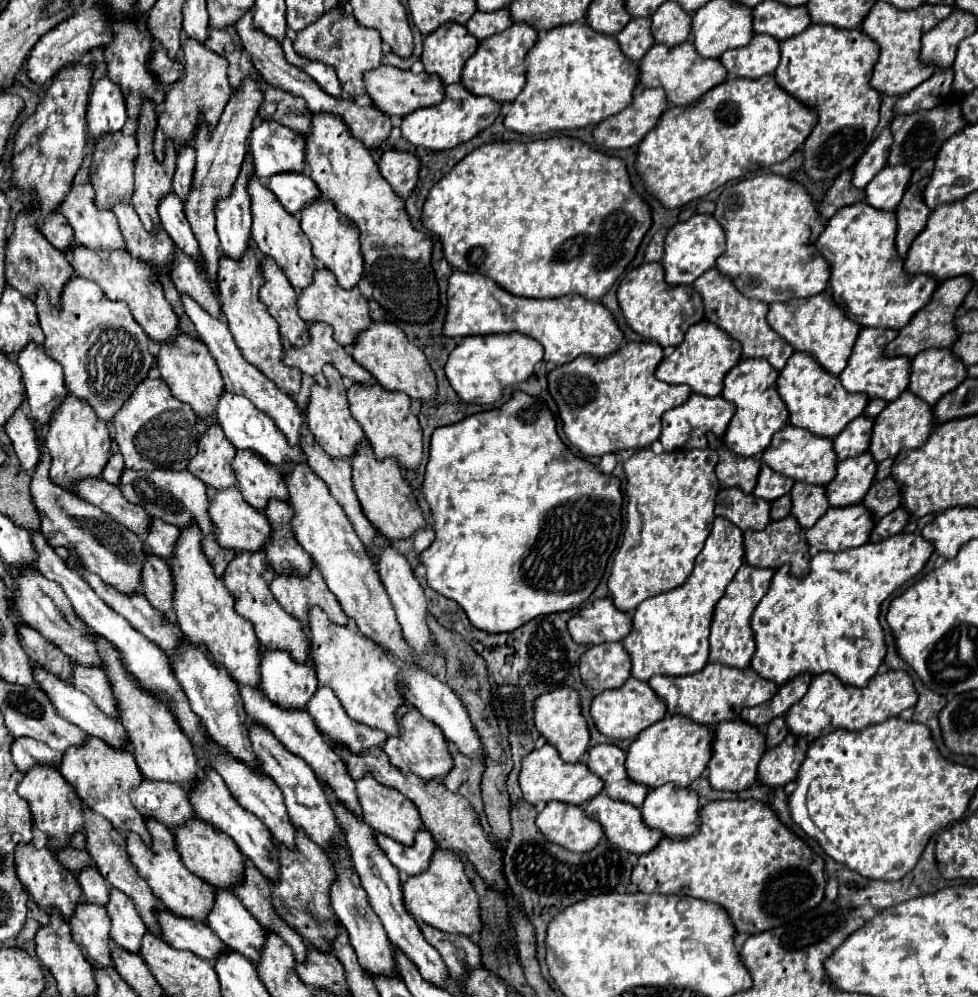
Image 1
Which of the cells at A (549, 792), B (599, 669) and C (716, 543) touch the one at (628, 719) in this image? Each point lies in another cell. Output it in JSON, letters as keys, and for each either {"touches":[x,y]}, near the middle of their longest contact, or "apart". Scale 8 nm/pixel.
{"A":"apart","B":{"touches":[613,688]},"C":{"touches":[639,679]}}

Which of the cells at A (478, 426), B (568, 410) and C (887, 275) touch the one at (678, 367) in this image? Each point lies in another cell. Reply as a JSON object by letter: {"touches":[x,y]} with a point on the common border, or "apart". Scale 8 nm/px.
{"A":"apart","B":{"touches":[666,381]},"C":"apart"}

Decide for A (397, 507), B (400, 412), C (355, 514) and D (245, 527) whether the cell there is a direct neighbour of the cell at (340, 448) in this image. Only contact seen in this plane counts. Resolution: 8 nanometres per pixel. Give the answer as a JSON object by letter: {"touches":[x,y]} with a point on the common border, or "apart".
{"A":{"touches":[357,449]},"B":{"touches":[353,416]},"C":{"touches":[319,444]},"D":"apart"}

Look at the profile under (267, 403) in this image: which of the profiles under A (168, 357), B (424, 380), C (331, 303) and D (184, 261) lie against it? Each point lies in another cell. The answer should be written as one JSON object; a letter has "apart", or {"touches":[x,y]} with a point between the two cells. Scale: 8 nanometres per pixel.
{"A":{"touches":[215,363]},"B":"apart","C":"apart","D":{"touches":[201,306]}}

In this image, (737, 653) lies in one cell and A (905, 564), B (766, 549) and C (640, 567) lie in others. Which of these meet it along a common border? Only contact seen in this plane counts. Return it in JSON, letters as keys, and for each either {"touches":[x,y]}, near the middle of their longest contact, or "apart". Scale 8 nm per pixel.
{"A":{"touches":[751,616]},"B":{"touches":[759,568]},"C":"apart"}

